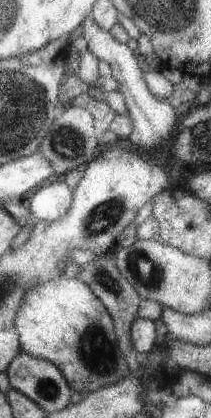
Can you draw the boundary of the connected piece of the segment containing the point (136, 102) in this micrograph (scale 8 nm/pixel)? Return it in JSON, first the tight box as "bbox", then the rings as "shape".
{"bbox":[83,17,179,149],"shape":[[[91,17],[83,21],[85,28],[83,37],[87,41],[90,50],[98,59],[105,61],[111,67],[111,77],[117,81],[117,92],[121,93],[125,100],[126,115],[131,119],[131,133],[128,139],[135,146],[142,146],[144,149],[152,149],[155,145],[162,145],[176,133],[179,117],[166,100],[158,99],[149,91],[143,73],[146,67],[137,53],[133,52],[127,44],[116,41],[109,32],[99,29]]]}

